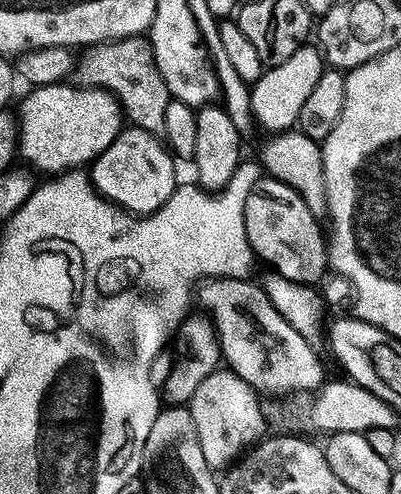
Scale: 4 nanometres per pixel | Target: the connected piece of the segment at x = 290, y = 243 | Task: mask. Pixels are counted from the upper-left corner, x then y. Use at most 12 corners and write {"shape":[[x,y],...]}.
{"shape":[[260,179],[245,203],[252,254],[311,285],[328,242],[305,199]]}

